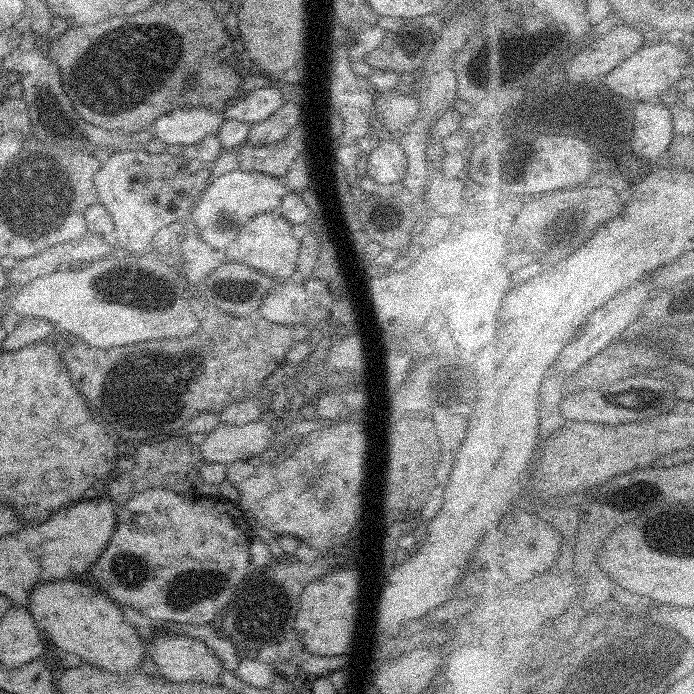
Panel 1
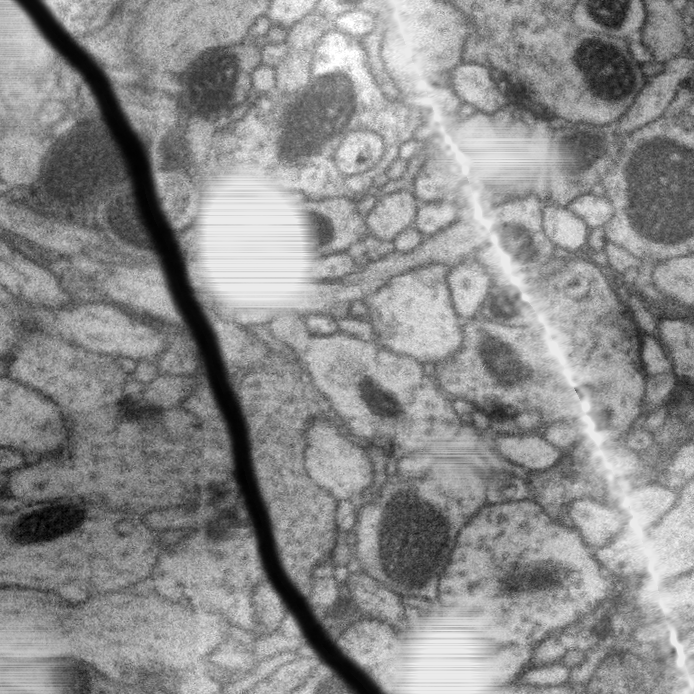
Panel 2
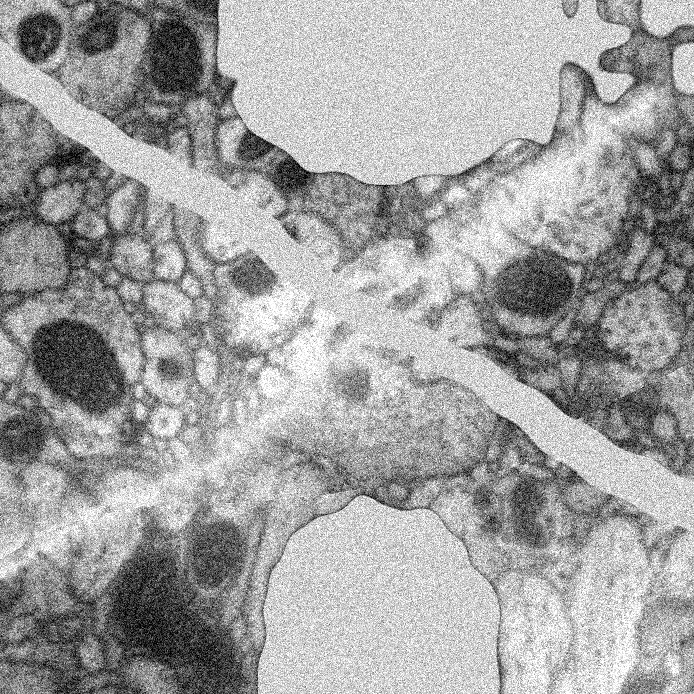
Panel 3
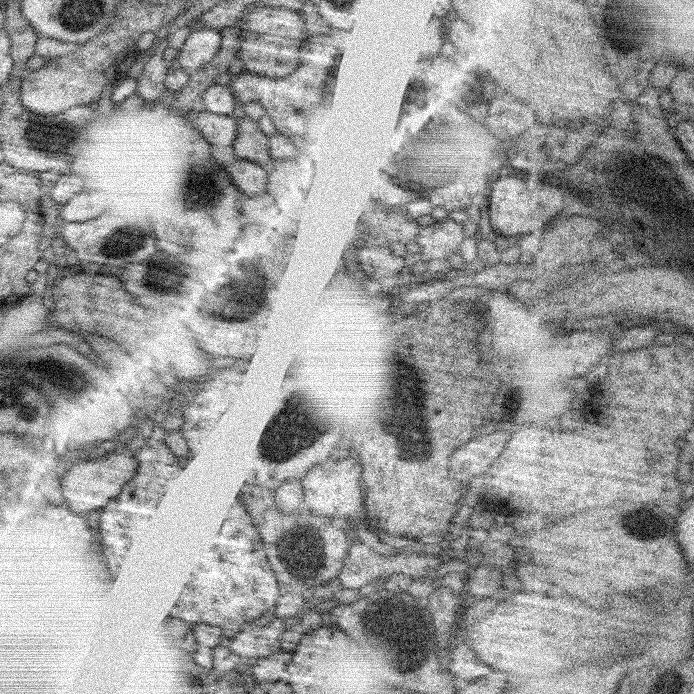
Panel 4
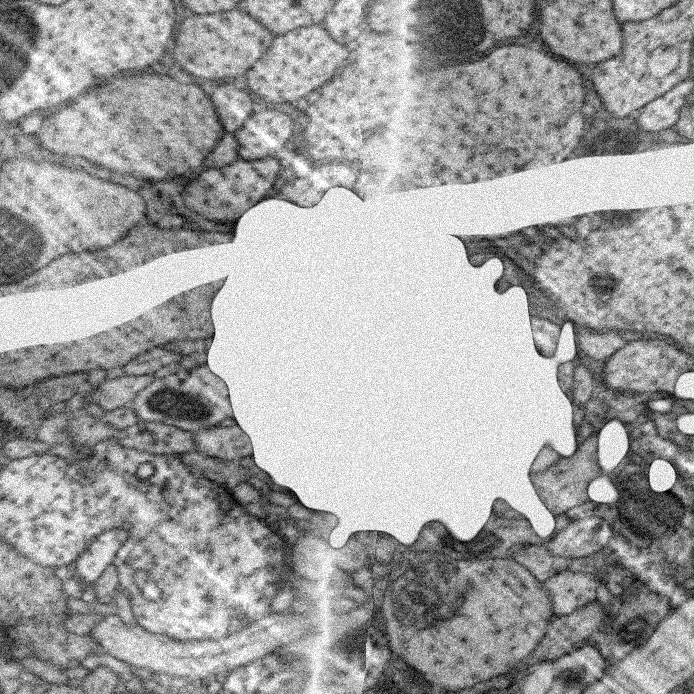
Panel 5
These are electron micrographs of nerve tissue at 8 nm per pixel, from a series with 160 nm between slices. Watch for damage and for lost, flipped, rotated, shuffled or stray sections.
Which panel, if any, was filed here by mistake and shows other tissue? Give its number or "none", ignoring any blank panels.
5

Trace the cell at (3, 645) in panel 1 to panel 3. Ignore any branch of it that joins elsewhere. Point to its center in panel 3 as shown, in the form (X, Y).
(630, 8)

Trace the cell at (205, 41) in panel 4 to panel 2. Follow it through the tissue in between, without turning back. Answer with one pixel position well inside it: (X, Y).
(474, 82)

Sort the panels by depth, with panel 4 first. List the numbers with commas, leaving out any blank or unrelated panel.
4, 3, 2, 1

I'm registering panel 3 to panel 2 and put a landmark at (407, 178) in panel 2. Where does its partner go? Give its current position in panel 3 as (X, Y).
(131, 279)

